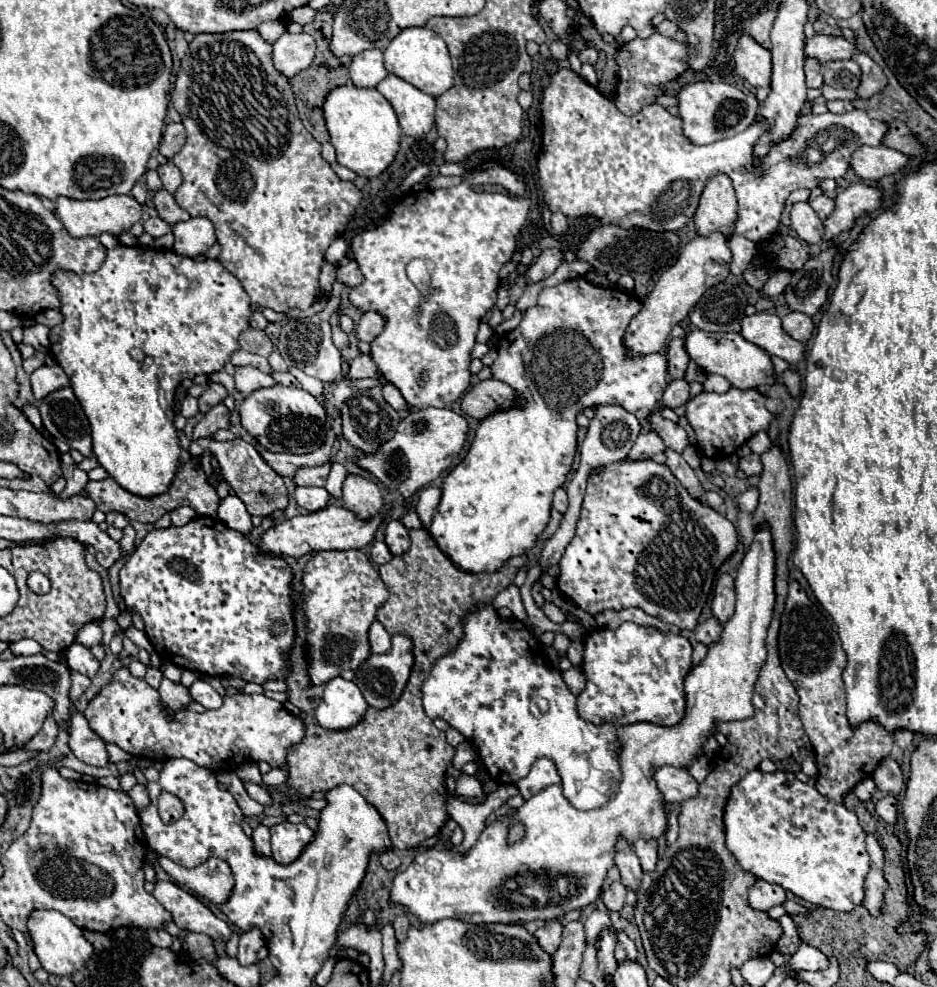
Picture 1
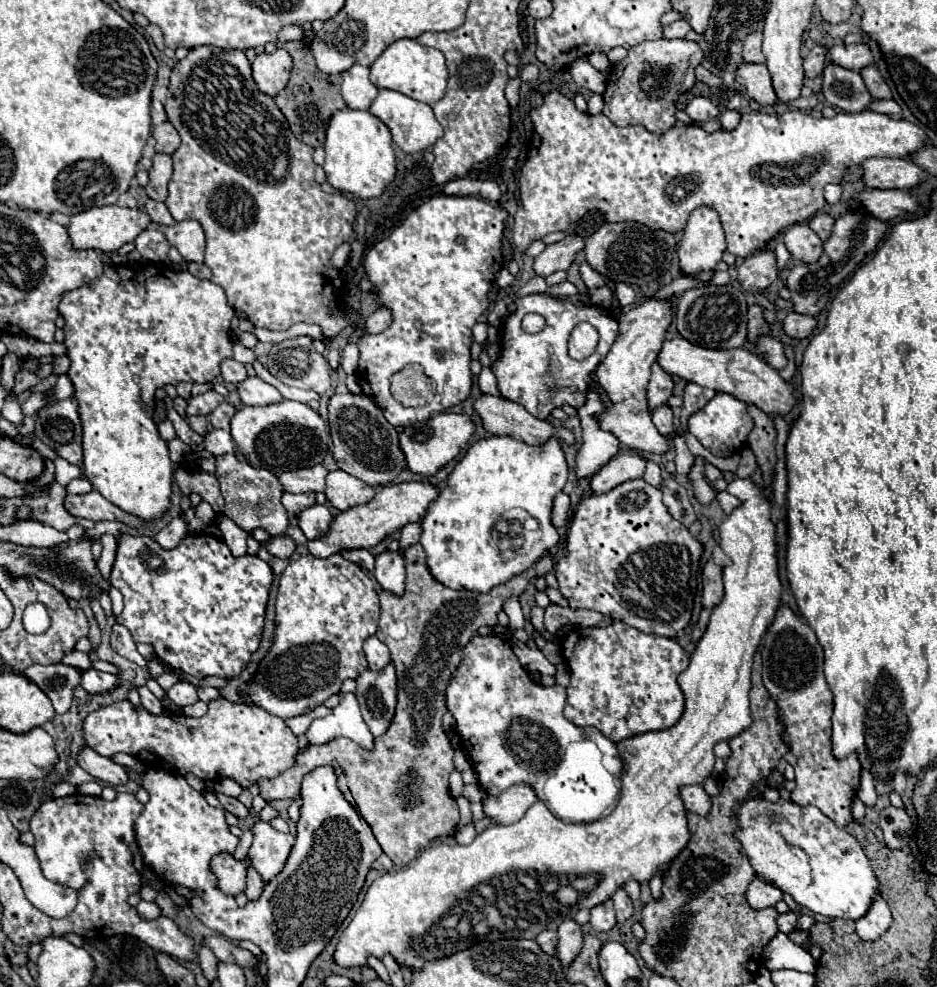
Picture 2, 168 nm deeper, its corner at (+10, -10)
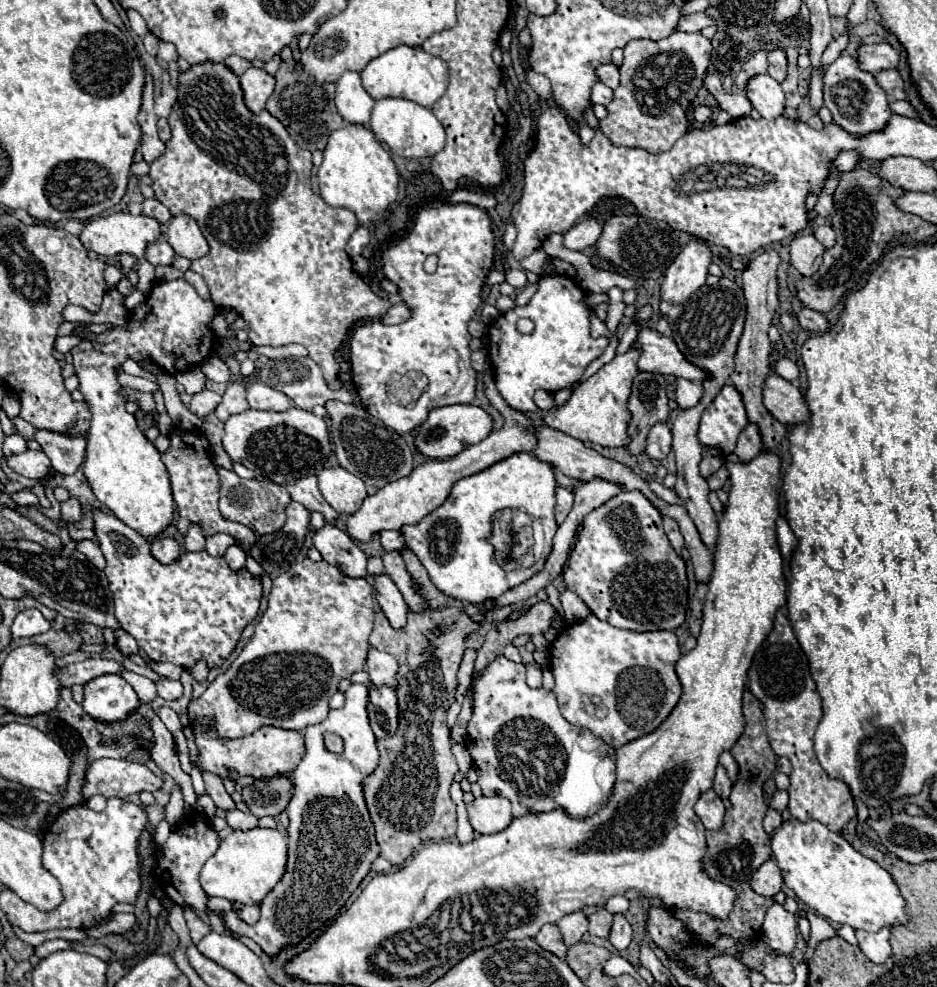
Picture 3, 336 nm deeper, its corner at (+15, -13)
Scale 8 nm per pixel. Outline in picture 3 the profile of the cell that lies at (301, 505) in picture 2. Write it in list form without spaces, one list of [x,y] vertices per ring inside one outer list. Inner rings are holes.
[[[290,501],[286,507],[286,525],[272,533],[262,535],[250,549],[250,555],[262,565],[264,571],[274,571],[280,567],[288,567],[296,561],[304,535],[310,525],[310,511],[296,501]]]

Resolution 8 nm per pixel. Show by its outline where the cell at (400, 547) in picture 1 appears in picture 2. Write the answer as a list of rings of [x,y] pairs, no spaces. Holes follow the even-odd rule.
[[[383,552],[377,556],[373,576],[383,590],[401,596],[405,590],[405,562],[399,552]]]

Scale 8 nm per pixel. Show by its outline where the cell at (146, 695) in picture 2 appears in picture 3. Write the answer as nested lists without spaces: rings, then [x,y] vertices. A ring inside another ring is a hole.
[[[152,713],[152,717],[148,721],[150,721],[150,729],[154,733],[154,747],[150,751],[152,761],[182,787],[184,803],[186,803],[186,811],[184,813],[188,815],[188,811],[194,811],[194,807],[196,807],[196,795],[194,795],[190,777],[180,769],[178,757],[174,755],[172,733],[166,729],[166,725],[160,721],[160,717],[156,713]]]

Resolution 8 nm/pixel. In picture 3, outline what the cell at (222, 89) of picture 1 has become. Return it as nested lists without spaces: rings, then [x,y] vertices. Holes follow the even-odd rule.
[[[198,63],[192,65],[188,71],[182,71],[178,77],[178,97],[176,103],[172,107],[172,113],[168,117],[170,129],[172,129],[172,139],[166,143],[166,153],[156,159],[150,165],[150,179],[152,179],[152,189],[156,199],[166,205],[170,209],[170,213],[176,215],[188,215],[192,217],[202,235],[206,237],[208,245],[210,245],[210,253],[204,255],[202,259],[192,261],[192,271],[200,273],[210,289],[210,297],[212,301],[222,307],[222,309],[234,309],[240,313],[240,317],[248,323],[250,327],[250,341],[254,345],[272,345],[272,347],[280,347],[280,345],[288,345],[288,343],[300,343],[308,349],[310,357],[320,365],[326,383],[332,383],[338,375],[338,363],[334,361],[334,351],[340,347],[340,343],[346,339],[348,329],[360,321],[360,319],[380,319],[380,315],[384,315],[384,311],[388,311],[390,303],[386,299],[380,299],[376,293],[370,291],[370,287],[352,271],[352,263],[344,251],[348,239],[352,237],[352,233],[358,229],[358,219],[350,209],[344,207],[330,207],[320,195],[316,195],[310,189],[310,169],[312,169],[312,153],[298,147],[292,137],[288,135],[286,127],[272,117],[266,109],[256,115],[252,113],[246,103],[244,103],[244,91],[240,87],[240,77],[224,63]]]

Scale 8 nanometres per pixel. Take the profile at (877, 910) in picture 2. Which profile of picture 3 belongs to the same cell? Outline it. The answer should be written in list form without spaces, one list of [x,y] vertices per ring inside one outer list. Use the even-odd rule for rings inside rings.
[[[882,927],[876,933],[868,933],[858,929],[856,931],[856,939],[858,939],[858,947],[862,949],[862,953],[872,961],[872,963],[884,963],[890,957],[890,927]]]

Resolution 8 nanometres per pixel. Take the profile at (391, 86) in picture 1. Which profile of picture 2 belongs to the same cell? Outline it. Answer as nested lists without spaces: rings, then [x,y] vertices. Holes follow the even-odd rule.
[[[379,90],[379,96],[373,100],[369,112],[373,116],[377,116],[389,130],[391,130],[391,136],[393,136],[393,142],[403,150],[403,152],[421,152],[429,146],[433,146],[441,136],[443,136],[443,128],[441,124],[437,122],[433,110],[429,104],[425,102],[419,102],[419,100],[413,100],[401,92],[395,92],[395,90]]]

